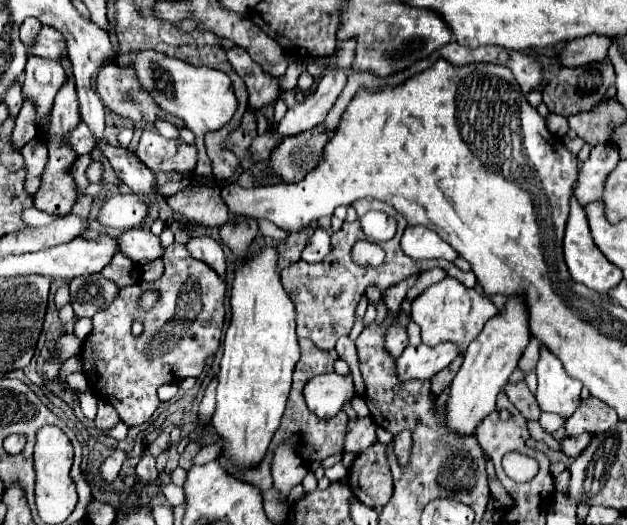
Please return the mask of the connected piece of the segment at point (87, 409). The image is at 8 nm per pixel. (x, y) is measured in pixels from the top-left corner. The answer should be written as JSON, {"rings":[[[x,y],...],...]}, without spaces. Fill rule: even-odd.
{"rings":[[[78,392],[78,396],[80,396],[80,406],[82,406],[82,412],[84,412],[84,416],[93,420],[98,410],[96,396],[94,396],[92,392]]]}

